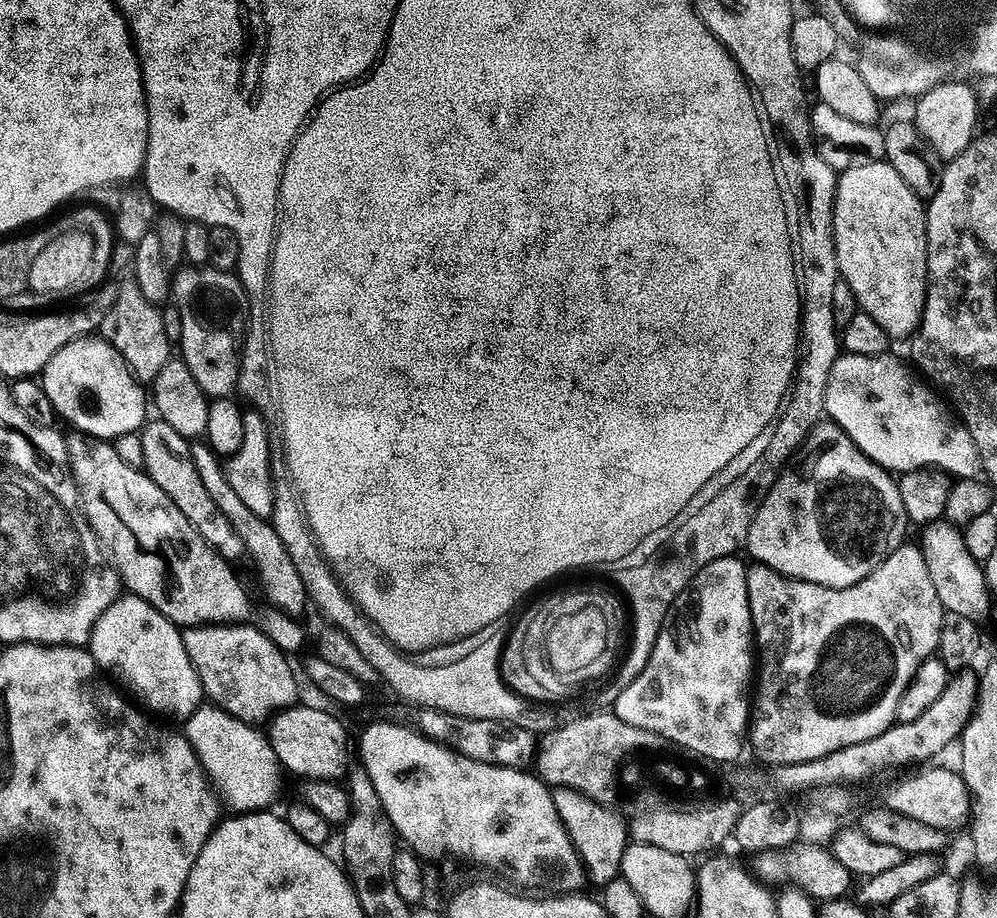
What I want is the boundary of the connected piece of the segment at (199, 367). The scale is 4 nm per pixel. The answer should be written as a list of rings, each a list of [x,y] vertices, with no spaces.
[[[184,266],[175,273],[172,281],[172,296],[175,307],[180,309],[182,334],[179,343],[184,344],[182,358],[190,366],[190,374],[202,386],[204,395],[209,398],[228,398],[237,391],[240,382],[240,357],[242,341],[246,331],[246,293],[235,275],[218,272],[211,266],[198,269]]]

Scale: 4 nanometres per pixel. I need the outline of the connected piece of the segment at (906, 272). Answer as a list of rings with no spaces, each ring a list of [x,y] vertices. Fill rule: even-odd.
[[[870,160],[857,162],[850,168],[845,168],[839,173],[840,181],[834,187],[834,199],[832,201],[832,237],[836,243],[836,267],[839,279],[849,283],[853,290],[854,298],[859,304],[859,311],[870,314],[882,330],[893,340],[911,337],[920,327],[920,319],[924,313],[924,299],[928,293],[928,222],[926,219],[926,204],[921,197],[917,196],[913,189],[902,180],[902,175],[894,170],[894,166],[884,160]]]

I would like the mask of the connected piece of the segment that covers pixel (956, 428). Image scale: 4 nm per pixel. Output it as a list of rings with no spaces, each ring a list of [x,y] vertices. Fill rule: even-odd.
[[[850,352],[837,356],[830,378],[824,381],[823,386],[827,419],[841,428],[862,454],[889,473],[903,474],[919,468],[931,468],[952,478],[975,477],[981,466],[974,438],[970,438],[963,424],[949,409],[948,413],[940,405],[941,397],[923,379],[915,380],[908,373],[909,365],[905,364],[899,364],[892,354],[863,356]]]

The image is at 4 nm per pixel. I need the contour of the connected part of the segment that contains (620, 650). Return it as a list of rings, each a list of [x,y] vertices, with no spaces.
[[[602,566],[571,568],[569,572],[561,572],[560,577],[562,578],[562,590],[536,590],[534,594],[522,592],[513,599],[512,606],[506,610],[508,616],[502,622],[504,634],[502,634],[502,640],[498,640],[500,650],[496,650],[496,658],[502,660],[500,662],[502,680],[510,686],[510,692],[518,694],[518,698],[526,710],[540,707],[541,710],[547,710],[557,721],[567,722],[577,720],[579,716],[589,716],[592,712],[607,709],[615,701],[616,696],[622,694],[622,690],[628,685],[629,677],[639,672],[643,667],[643,659],[640,657],[636,645],[637,620],[633,616],[631,595],[618,586],[616,576],[612,576],[612,571],[605,570]]]

